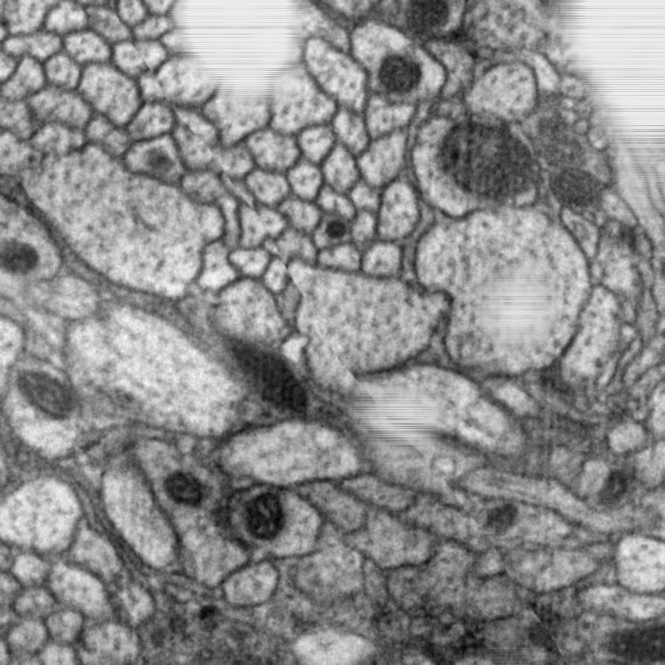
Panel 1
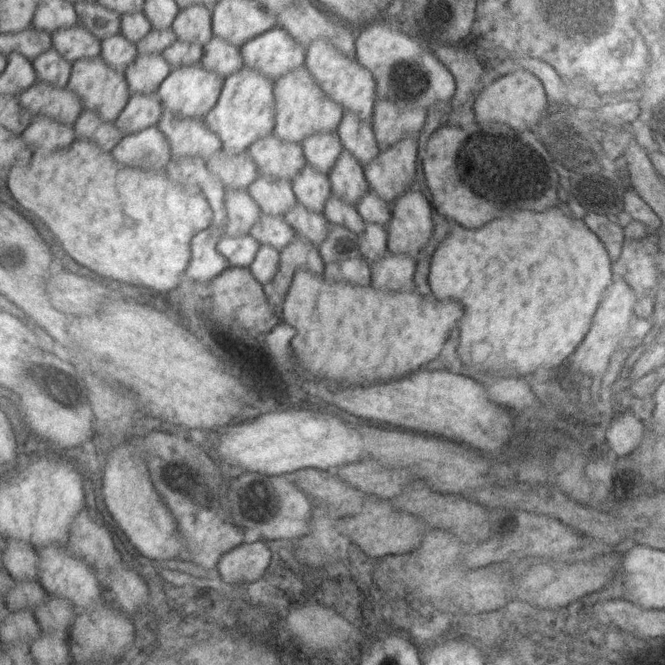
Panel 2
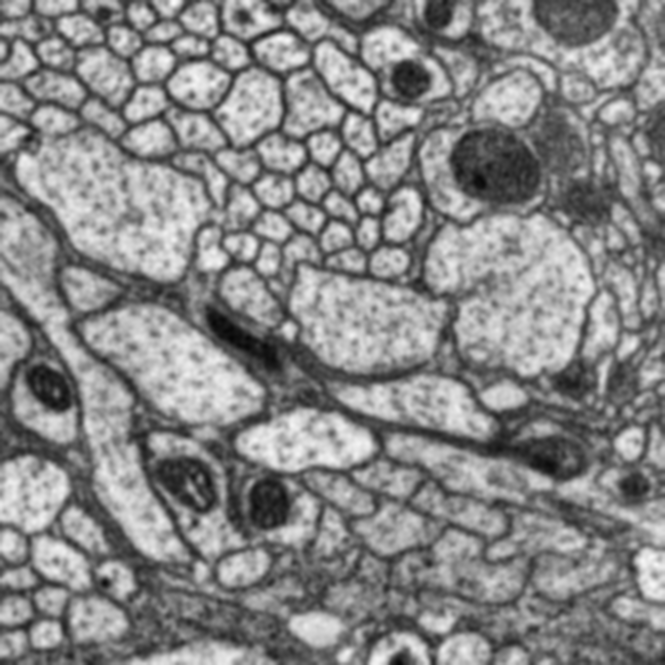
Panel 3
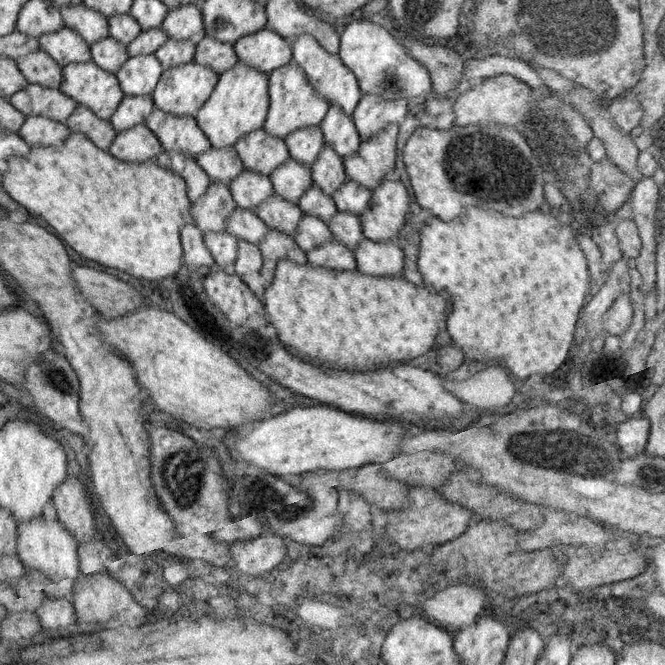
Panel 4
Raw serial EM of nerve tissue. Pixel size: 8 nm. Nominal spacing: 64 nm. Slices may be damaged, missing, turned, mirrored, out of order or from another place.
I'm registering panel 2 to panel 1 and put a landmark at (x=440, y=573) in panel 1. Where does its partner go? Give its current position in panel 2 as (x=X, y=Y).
(x=423, y=564)

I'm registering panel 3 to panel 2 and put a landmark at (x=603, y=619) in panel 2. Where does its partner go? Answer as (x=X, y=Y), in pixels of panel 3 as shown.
(x=605, y=614)

